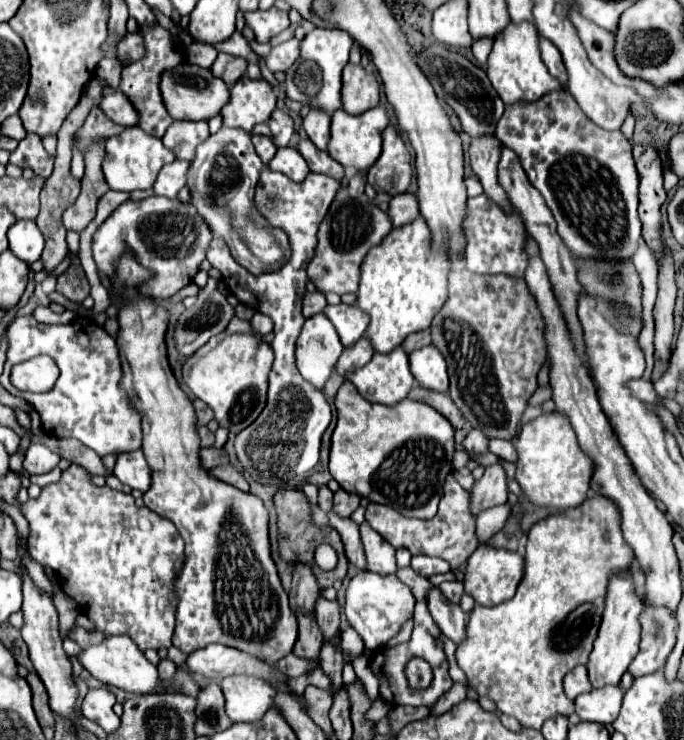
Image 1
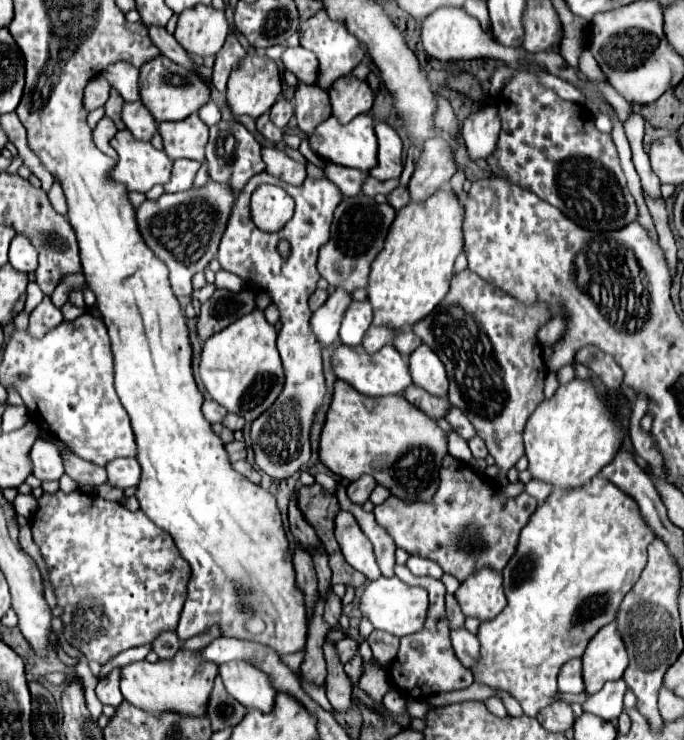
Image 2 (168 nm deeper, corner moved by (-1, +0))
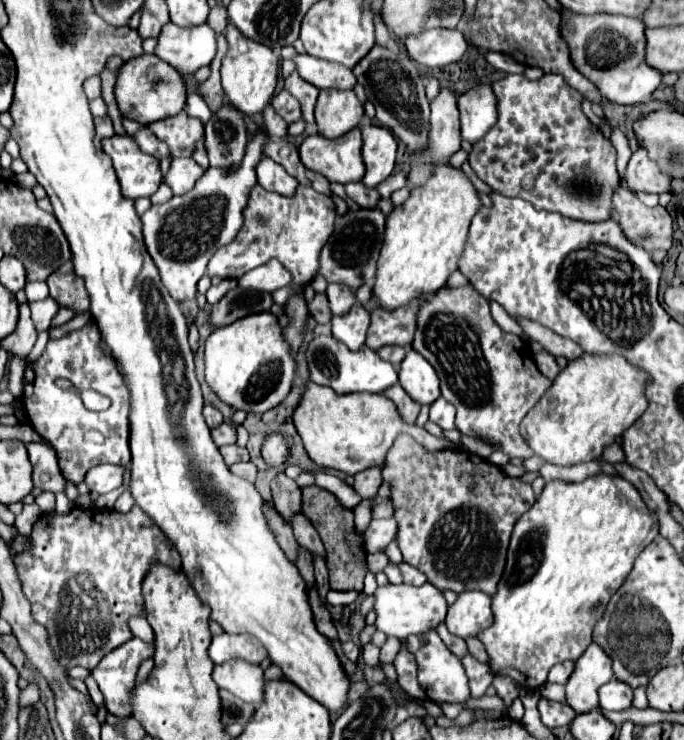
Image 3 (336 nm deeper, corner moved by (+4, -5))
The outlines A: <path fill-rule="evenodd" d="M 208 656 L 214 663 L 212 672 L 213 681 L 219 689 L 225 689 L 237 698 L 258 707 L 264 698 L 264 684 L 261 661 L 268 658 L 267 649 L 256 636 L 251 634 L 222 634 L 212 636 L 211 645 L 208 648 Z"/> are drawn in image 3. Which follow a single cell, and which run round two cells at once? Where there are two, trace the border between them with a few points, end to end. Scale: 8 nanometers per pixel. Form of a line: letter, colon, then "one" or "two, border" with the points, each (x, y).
A: two, border (259, 664), (237, 657), (214, 665)

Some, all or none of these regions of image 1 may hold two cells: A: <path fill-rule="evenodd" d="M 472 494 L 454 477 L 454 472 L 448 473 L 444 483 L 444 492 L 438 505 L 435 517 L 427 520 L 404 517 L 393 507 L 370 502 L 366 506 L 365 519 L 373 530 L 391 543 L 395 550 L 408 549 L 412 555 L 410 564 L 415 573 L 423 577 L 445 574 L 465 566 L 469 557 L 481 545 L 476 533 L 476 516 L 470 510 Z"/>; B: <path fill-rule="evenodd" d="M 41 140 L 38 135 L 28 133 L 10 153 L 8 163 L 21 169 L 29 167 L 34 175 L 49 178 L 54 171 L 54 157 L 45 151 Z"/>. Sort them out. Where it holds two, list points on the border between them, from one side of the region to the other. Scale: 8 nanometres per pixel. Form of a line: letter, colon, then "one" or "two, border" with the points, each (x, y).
A: two, border (412, 556), (417, 554), (438, 556), (449, 565), (450, 569)
B: one

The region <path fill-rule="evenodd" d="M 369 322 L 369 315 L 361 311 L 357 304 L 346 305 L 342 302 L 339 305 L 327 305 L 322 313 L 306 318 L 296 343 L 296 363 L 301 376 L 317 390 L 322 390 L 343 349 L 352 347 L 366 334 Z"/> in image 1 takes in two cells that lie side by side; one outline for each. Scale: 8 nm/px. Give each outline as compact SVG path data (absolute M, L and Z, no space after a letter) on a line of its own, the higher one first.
M341 302L339 305L327 305L323 313L335 326L344 348L352 347L352 344L366 334L370 317L357 304L346 305Z
M323 312L306 318L296 343L296 363L301 376L322 390L343 349L335 326Z

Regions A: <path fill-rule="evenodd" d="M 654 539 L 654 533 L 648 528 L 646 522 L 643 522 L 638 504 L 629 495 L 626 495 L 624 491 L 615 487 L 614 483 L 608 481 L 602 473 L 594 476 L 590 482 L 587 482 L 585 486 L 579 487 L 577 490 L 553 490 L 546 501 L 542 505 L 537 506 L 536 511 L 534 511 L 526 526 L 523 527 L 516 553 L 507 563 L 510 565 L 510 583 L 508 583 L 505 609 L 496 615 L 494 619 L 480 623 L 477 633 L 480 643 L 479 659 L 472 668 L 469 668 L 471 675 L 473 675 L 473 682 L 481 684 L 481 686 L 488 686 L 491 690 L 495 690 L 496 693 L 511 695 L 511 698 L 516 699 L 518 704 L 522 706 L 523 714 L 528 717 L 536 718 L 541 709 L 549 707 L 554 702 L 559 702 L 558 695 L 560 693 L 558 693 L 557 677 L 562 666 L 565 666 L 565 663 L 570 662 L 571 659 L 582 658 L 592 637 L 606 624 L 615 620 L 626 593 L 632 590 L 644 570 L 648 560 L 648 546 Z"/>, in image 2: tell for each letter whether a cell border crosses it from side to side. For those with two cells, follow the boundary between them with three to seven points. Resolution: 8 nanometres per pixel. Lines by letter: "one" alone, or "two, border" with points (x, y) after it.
A: one

